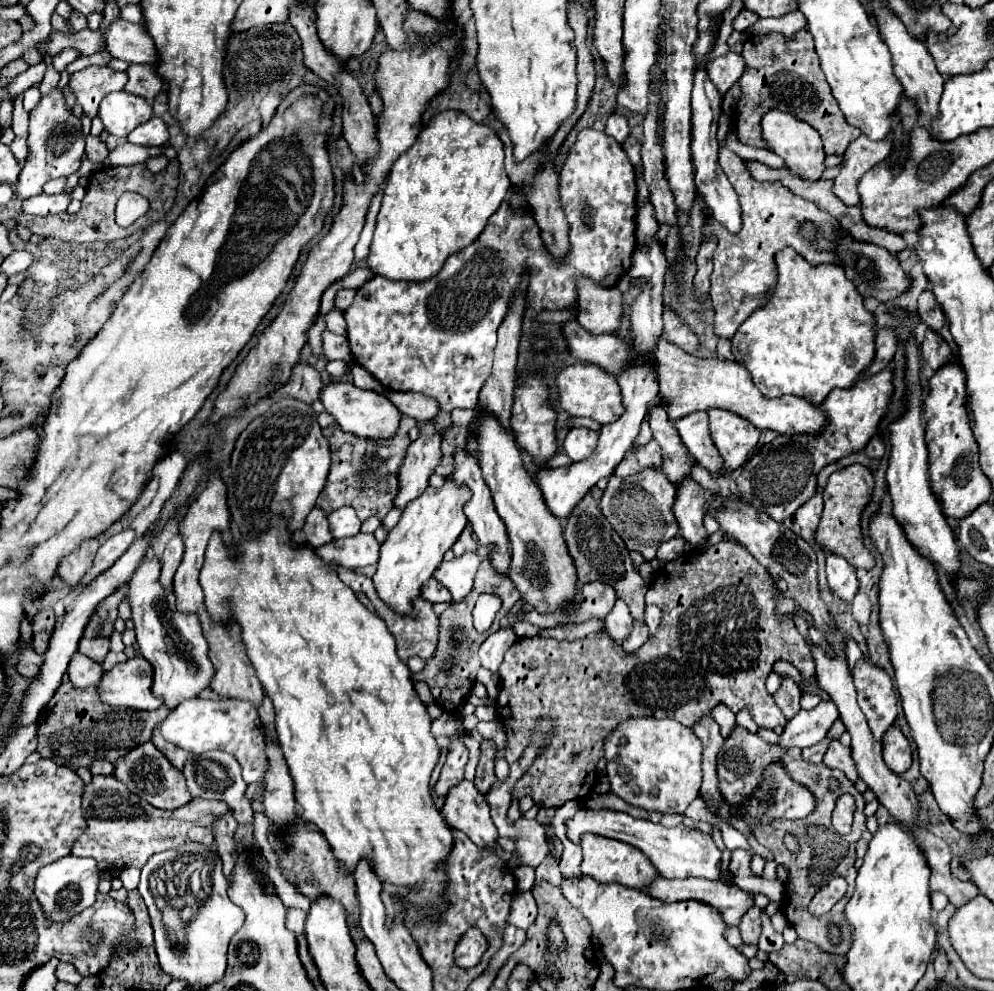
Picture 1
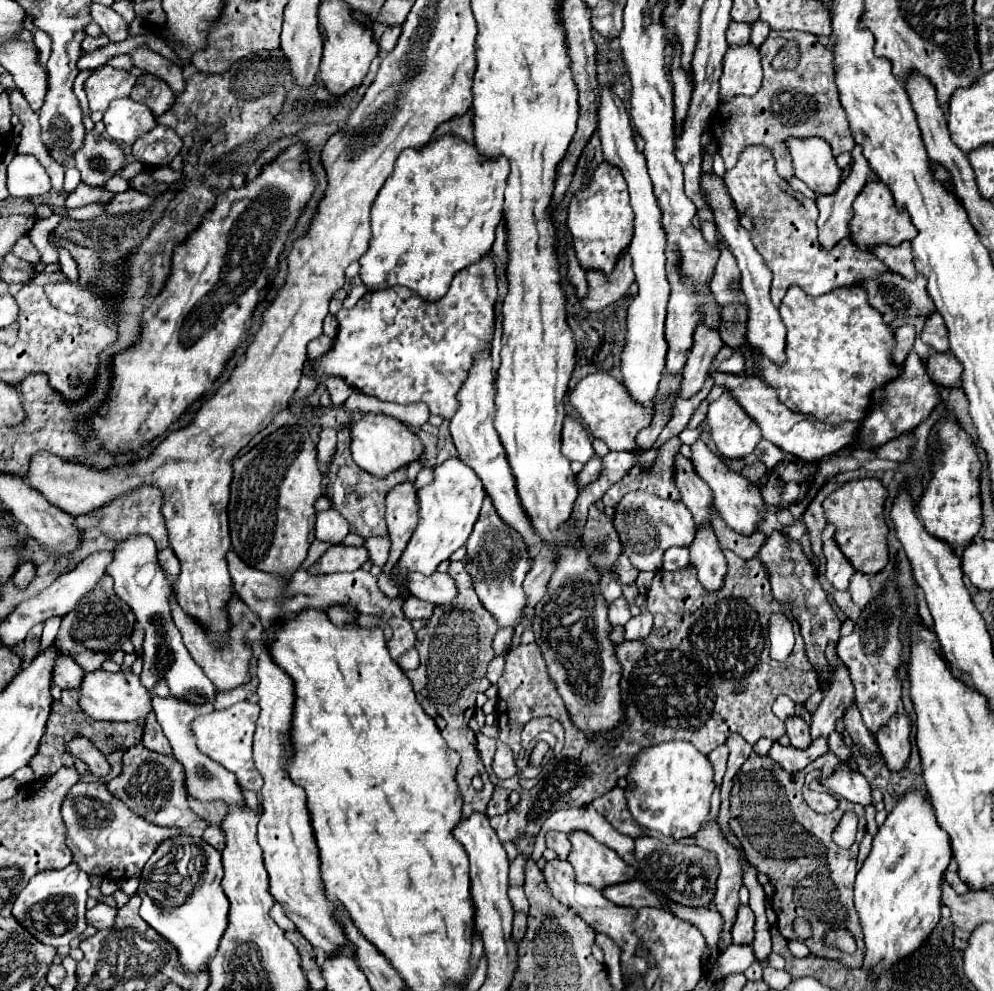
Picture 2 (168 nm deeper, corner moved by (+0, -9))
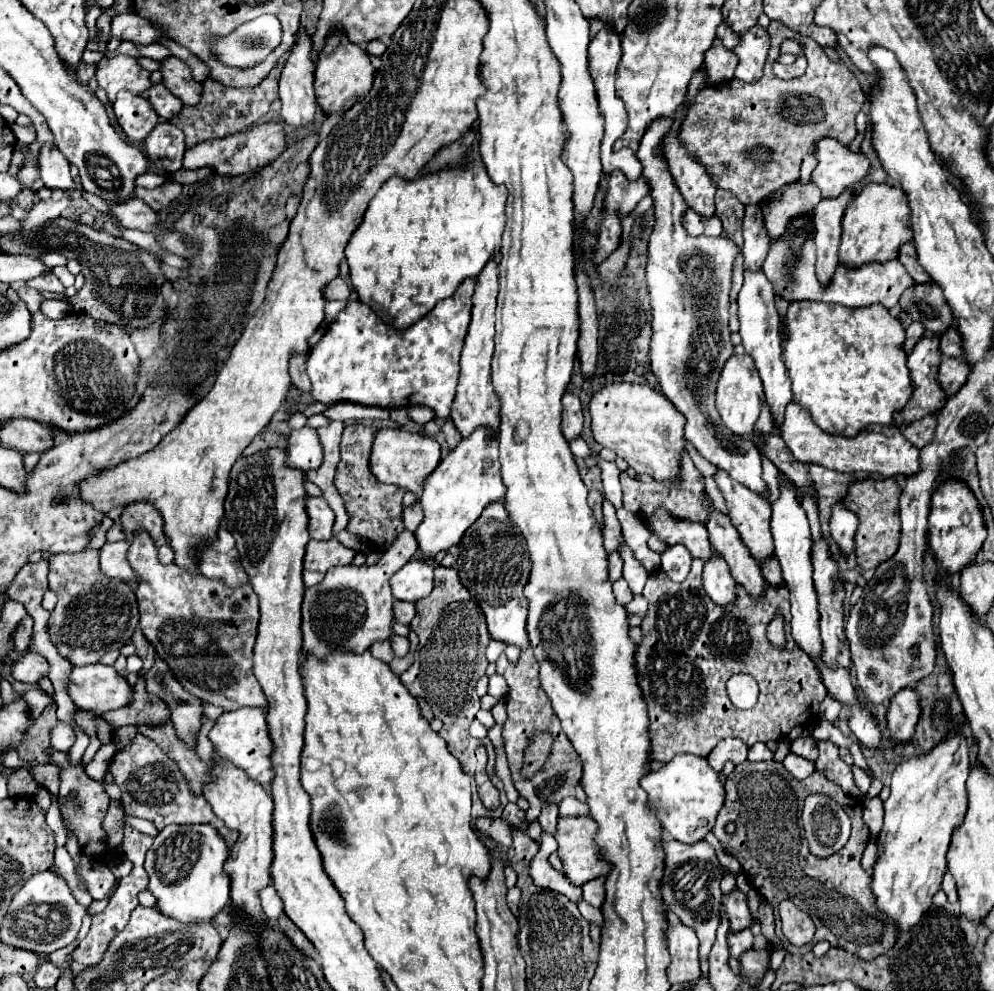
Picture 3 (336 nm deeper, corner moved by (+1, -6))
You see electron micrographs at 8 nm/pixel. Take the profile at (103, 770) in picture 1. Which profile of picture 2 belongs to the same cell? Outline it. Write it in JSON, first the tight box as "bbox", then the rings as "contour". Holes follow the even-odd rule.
{"bbox":[66,737,110,777],"contour":[[[76,737],[76,739],[68,741],[68,743],[66,743],[66,751],[72,751],[72,755],[74,755],[76,759],[82,759],[82,761],[92,769],[92,773],[94,773],[96,777],[106,775],[106,773],[110,771],[110,765],[108,765],[106,757],[104,757],[104,755],[92,745],[92,741],[86,739],[86,737]]]}

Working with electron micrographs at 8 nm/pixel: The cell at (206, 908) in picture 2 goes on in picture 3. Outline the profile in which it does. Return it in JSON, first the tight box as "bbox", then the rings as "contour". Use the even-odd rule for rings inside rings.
{"bbox":[145,824,229,924],"contour":[[[195,824],[195,826],[191,826],[191,830],[199,834],[201,856],[193,864],[186,877],[173,884],[163,882],[163,876],[155,870],[155,854],[153,852],[149,852],[149,856],[145,860],[145,870],[149,874],[149,890],[157,898],[155,908],[161,914],[175,918],[179,922],[185,922],[185,924],[207,924],[207,922],[213,922],[213,918],[215,918],[215,914],[219,914],[219,910],[229,906],[229,876],[223,870],[223,862],[229,856],[229,848],[225,846],[219,832],[209,824]]]}

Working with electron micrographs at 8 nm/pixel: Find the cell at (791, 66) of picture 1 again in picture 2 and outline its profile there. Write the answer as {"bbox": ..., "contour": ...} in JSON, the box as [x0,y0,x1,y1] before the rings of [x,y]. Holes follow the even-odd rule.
{"bbox":[712,31,854,181],"contour":[[[770,31],[768,39],[760,47],[764,81],[762,89],[752,97],[732,97],[726,103],[720,103],[712,117],[712,133],[718,143],[718,153],[724,159],[726,169],[736,165],[740,149],[748,145],[768,145],[776,160],[778,175],[786,181],[794,177],[794,168],[786,141],[790,137],[822,137],[830,143],[834,155],[854,149],[854,137],[846,119],[846,113],[840,105],[838,87],[834,83],[834,53],[820,45],[816,35],[800,31]],[[790,39],[800,43],[800,63],[792,71],[774,71],[770,61]]]}

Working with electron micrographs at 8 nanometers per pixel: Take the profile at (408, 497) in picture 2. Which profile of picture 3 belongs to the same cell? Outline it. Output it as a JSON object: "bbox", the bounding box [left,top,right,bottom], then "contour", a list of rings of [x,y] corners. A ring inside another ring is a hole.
{"bbox":[301,528,417,658],"contour":[[[407,528],[395,538],[391,546],[383,552],[381,560],[375,566],[339,566],[331,568],[323,582],[305,590],[305,602],[301,608],[303,620],[303,650],[307,654],[315,654],[317,658],[325,658],[331,650],[353,650],[361,654],[373,642],[385,640],[391,636],[391,610],[393,610],[393,594],[389,588],[391,576],[411,560],[417,552],[417,542],[413,532]]]}

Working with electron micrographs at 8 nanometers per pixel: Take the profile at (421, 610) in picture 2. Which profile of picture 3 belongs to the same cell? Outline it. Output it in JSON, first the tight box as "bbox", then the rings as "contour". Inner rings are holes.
{"bbox":[393,600,415,624],"contour":[[[395,600],[393,602],[393,614],[395,614],[395,620],[401,622],[401,624],[409,624],[415,616],[415,602],[399,602]]]}

